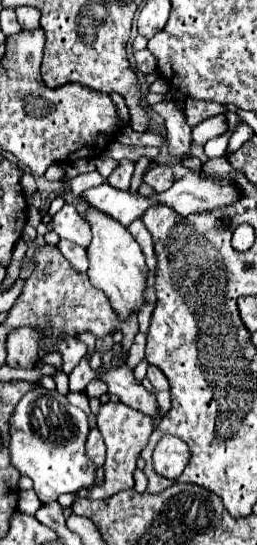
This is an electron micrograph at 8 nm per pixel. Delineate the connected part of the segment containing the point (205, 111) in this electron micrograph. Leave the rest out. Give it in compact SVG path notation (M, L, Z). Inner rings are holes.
M187 97L185 101L185 113L187 113L187 123L191 127L195 127L197 123L213 117L213 115L221 115L227 113L227 107L215 101L195 101L191 97Z

